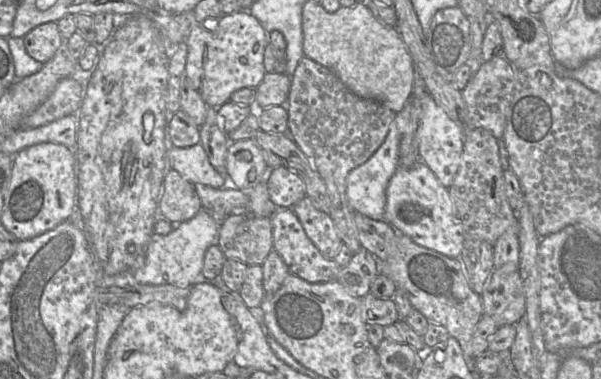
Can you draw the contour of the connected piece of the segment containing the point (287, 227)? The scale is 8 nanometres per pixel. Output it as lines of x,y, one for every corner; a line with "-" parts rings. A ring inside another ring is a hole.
277,208
271,216
273,250
287,265
290,273
310,283
324,283
337,280
341,267
334,259
325,258
306,235
302,224
292,208

